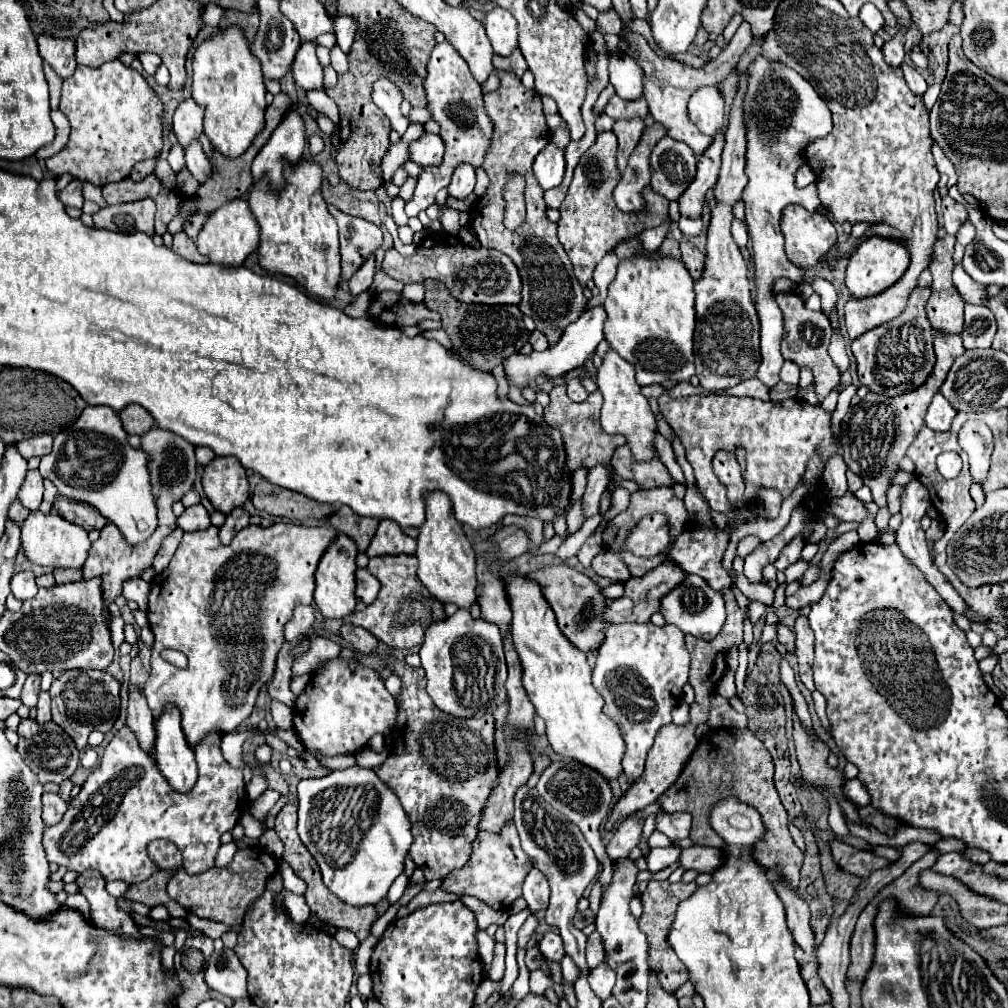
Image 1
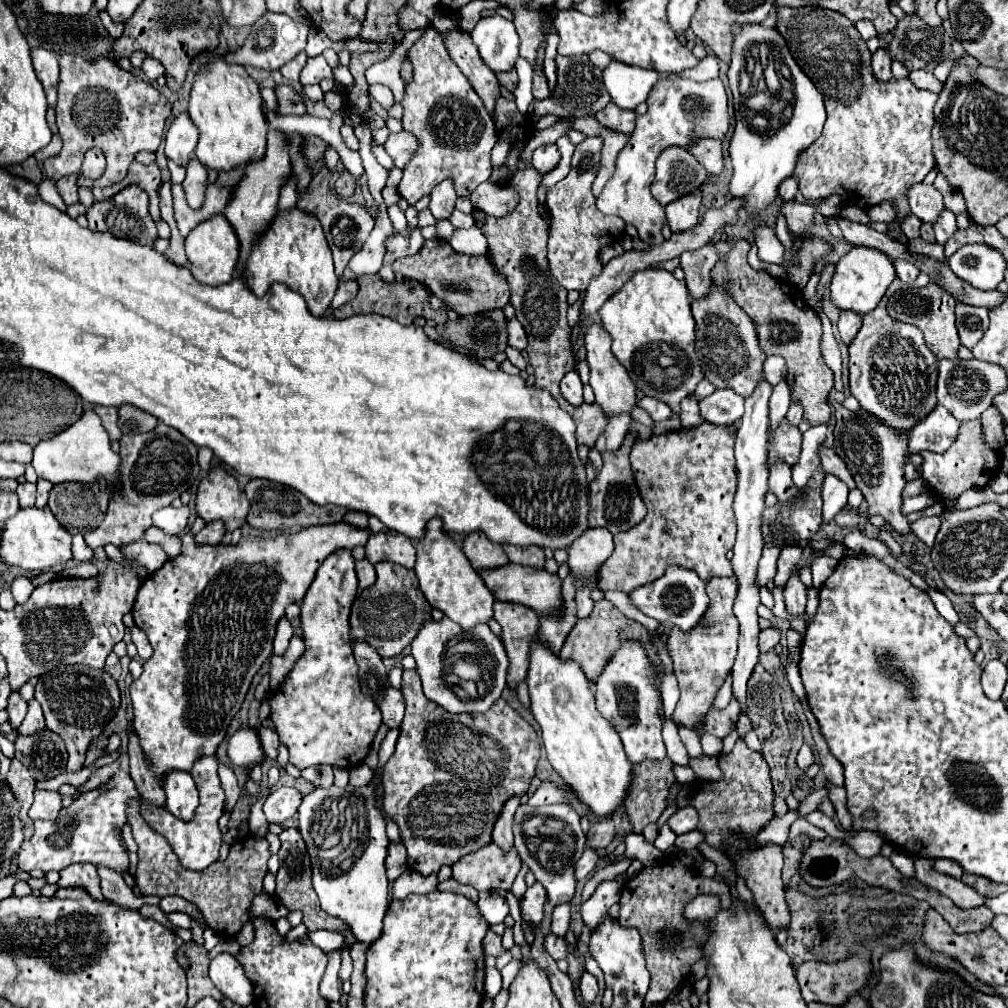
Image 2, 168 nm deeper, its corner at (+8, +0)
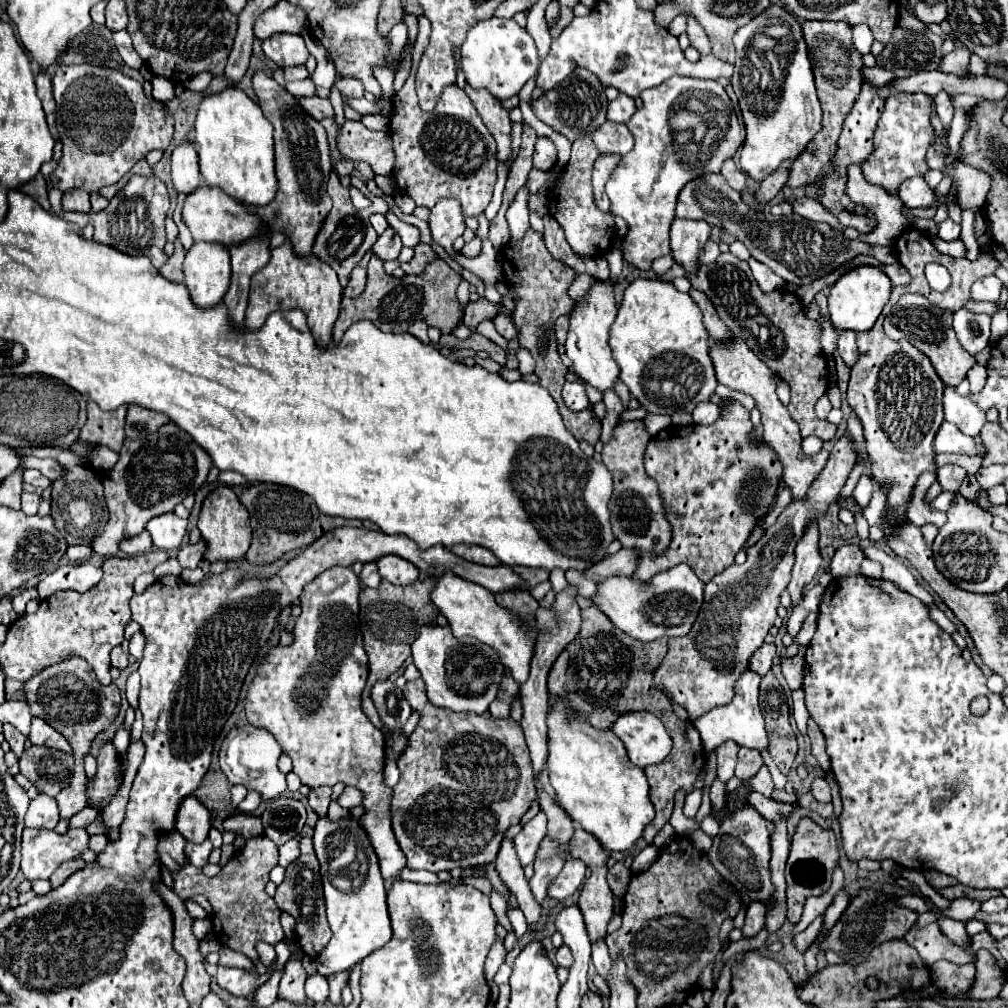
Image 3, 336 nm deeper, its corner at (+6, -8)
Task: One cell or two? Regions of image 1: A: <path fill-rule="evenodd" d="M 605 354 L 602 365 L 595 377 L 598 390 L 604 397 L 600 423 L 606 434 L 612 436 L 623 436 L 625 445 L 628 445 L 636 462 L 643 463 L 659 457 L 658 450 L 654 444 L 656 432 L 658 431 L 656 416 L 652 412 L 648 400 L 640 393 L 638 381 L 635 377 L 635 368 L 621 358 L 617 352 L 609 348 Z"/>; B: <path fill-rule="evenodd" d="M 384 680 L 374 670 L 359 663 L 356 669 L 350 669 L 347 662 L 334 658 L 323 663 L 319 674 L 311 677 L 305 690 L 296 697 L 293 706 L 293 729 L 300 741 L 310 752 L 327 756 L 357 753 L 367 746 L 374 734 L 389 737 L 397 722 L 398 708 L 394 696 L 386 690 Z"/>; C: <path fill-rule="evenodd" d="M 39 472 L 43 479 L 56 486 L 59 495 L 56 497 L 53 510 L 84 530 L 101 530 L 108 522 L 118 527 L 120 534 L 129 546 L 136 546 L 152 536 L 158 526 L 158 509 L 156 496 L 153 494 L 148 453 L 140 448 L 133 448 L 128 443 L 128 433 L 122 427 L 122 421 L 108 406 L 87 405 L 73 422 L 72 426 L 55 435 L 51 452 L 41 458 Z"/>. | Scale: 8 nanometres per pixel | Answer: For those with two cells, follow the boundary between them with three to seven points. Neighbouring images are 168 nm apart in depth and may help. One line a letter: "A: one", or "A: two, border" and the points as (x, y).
A: one
B: one
C: two, border (59, 495), (87, 502), (109, 520)

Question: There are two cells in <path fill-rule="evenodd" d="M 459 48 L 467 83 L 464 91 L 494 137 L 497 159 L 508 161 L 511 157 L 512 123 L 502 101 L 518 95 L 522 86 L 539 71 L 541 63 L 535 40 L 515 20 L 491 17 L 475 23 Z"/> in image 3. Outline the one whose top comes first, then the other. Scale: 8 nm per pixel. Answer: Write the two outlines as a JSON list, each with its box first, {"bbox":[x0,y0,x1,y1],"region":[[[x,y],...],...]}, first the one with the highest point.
[{"bbox":[459,17,541,101],"region":[[[491,17],[475,23],[459,48],[466,83],[471,88],[486,88],[500,101],[518,95],[541,65],[535,40],[513,19]]]},{"bbox":[464,84,511,161],"region":[[[466,84],[464,91],[474,103],[476,111],[480,114],[482,121],[492,133],[497,144],[497,159],[508,161],[511,157],[511,128],[509,111],[502,101],[490,94],[486,88],[471,88]]]}]

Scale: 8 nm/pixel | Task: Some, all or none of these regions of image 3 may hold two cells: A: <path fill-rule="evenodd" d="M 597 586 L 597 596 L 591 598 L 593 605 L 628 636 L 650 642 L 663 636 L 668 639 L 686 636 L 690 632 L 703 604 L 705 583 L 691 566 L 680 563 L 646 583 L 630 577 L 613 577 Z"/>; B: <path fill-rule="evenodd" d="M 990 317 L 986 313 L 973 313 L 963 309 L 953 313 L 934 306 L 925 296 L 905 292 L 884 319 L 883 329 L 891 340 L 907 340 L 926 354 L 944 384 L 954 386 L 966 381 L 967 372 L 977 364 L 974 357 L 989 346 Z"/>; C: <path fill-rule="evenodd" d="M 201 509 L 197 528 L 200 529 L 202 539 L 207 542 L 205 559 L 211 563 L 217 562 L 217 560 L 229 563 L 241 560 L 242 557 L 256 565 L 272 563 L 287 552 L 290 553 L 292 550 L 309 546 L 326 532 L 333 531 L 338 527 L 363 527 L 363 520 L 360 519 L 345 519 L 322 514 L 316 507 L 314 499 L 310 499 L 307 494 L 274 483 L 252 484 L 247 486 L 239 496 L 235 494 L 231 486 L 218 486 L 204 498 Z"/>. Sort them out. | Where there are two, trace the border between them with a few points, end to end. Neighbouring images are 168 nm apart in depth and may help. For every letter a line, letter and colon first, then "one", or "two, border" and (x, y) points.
A: one
B: two, border (953, 313), (952, 329), (955, 337), (974, 356)
C: two, border (239, 496), (239, 502), (249, 514), (250, 520), (251, 537), (245, 556)

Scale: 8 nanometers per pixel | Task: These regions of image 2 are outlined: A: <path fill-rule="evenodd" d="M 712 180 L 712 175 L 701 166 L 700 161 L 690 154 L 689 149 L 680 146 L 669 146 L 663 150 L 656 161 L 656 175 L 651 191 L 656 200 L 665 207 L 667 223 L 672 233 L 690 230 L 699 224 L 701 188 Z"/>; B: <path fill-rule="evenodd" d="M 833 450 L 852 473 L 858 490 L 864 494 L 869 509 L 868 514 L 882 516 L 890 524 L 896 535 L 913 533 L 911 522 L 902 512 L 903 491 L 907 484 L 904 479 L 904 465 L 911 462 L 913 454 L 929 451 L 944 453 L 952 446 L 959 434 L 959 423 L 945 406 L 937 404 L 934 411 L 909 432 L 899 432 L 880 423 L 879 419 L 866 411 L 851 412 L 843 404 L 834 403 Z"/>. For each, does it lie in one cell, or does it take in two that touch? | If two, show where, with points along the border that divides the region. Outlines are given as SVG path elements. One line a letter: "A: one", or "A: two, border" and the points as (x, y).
A: two, border (700, 191), (694, 190), (682, 197), (678, 197), (665, 207)
B: two, border (910, 431), (906, 446), (905, 463)

